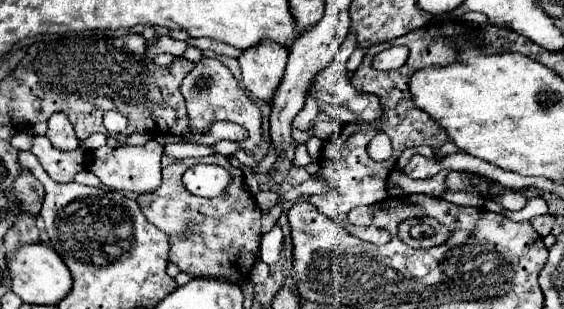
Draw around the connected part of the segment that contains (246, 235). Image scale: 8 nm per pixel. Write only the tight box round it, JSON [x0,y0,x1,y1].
[136,154,262,284]

